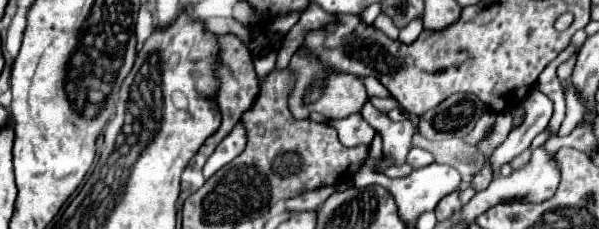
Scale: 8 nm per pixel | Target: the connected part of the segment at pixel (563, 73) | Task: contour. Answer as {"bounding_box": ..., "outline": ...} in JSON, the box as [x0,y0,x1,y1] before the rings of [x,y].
{"bounding_box":[557,55,575,83],"outline":[[[573,55],[573,57],[569,57],[565,63],[561,63],[561,65],[557,67],[557,77],[559,77],[559,81],[561,81],[561,83],[563,83],[563,81],[567,81],[567,79],[571,77],[573,67],[575,67],[575,55]]]}

